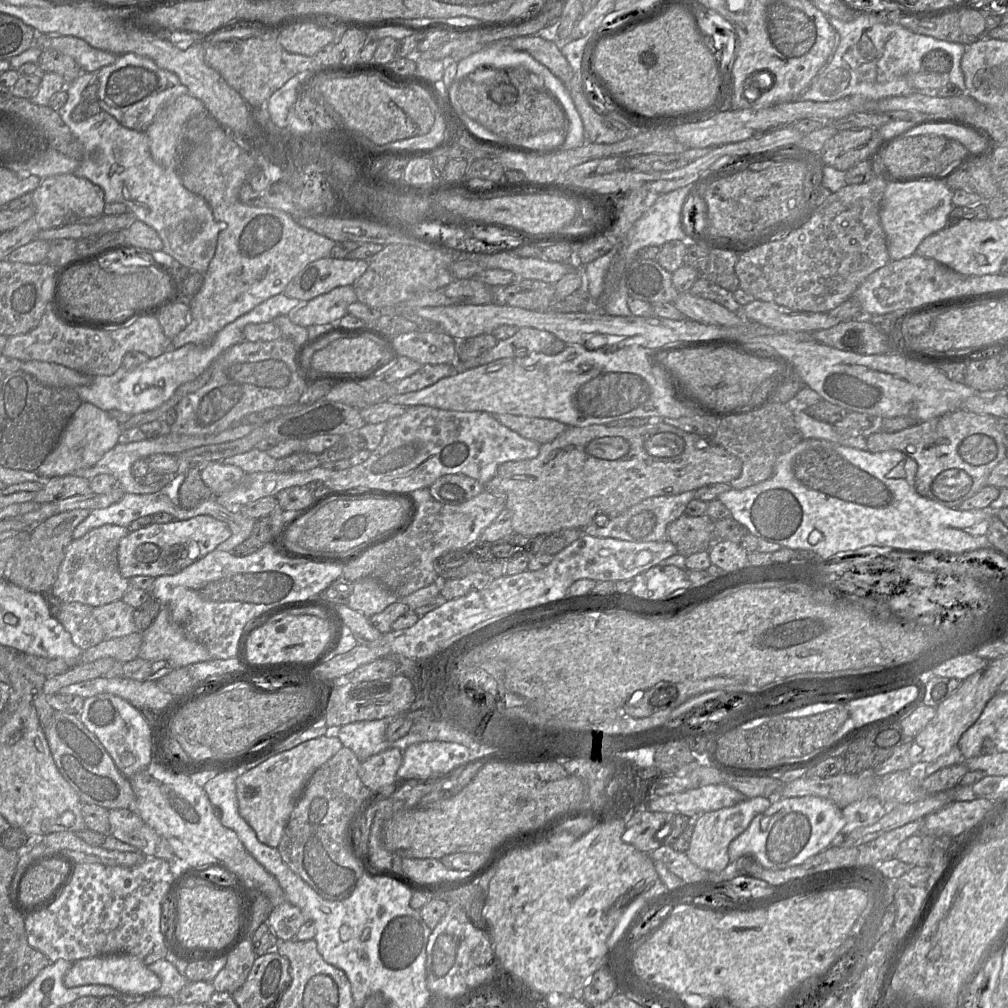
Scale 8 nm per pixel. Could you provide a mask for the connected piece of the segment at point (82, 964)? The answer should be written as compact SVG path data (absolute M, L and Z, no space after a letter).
M114 953L75 961L64 977L64 984L66 987L88 984L108 985L122 994L144 996L159 989L161 980L139 958L130 954Z

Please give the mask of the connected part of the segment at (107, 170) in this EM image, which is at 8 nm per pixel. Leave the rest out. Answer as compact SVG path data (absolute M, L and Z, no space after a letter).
M98 70L82 72L72 83L67 83L65 90L68 99L65 105L58 110L62 120L83 146L80 165L74 174L100 186L104 191L105 203L125 204L135 214L137 220L146 223L158 233L164 246L162 251L191 271L197 271L204 275L215 255L218 235L222 230L222 224L214 219L211 208L205 199L192 193L183 185L177 170L164 168L154 161L150 153L149 138L144 131L123 126L112 115L103 110L85 121L73 121L73 110L80 103L85 88L89 84L97 82L98 73Z

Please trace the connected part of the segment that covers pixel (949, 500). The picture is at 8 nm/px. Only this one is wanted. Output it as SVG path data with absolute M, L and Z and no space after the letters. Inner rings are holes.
M958 409L898 432L874 433L866 442L869 452L898 450L913 459L917 463L918 494L946 507L958 508L987 485L991 471L1006 456L1005 436L993 415Z

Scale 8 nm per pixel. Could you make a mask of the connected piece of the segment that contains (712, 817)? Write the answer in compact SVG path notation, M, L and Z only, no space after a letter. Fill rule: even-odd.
M768 797L745 798L732 807L705 812L695 817L689 847L685 852L689 860L704 870L712 872L724 870L730 863L729 844L749 827L755 816L765 812L772 801L773 798Z

